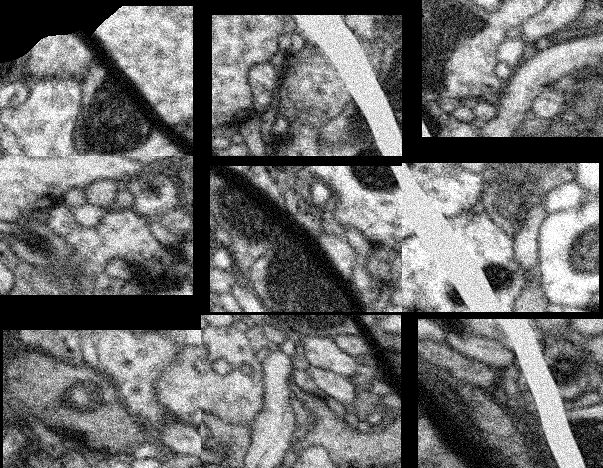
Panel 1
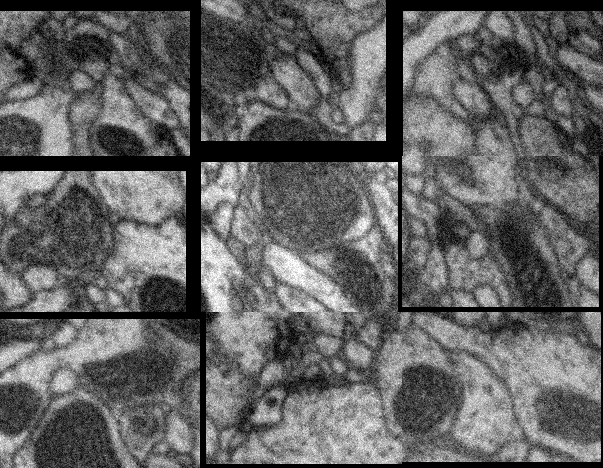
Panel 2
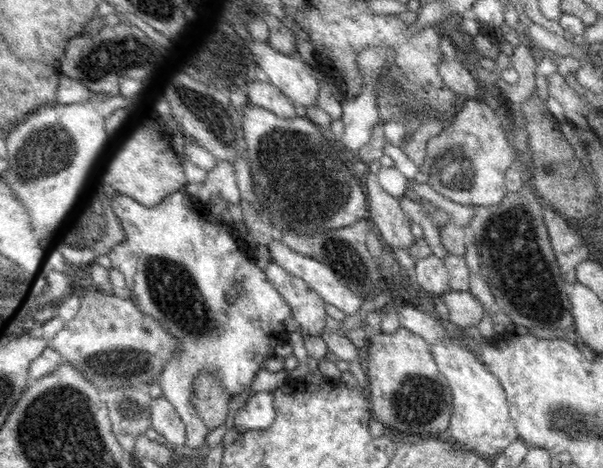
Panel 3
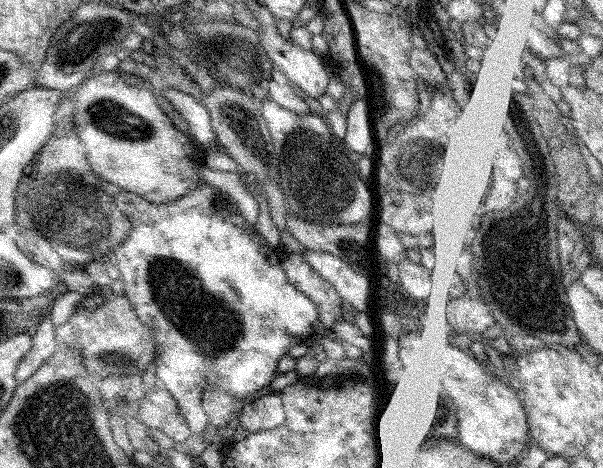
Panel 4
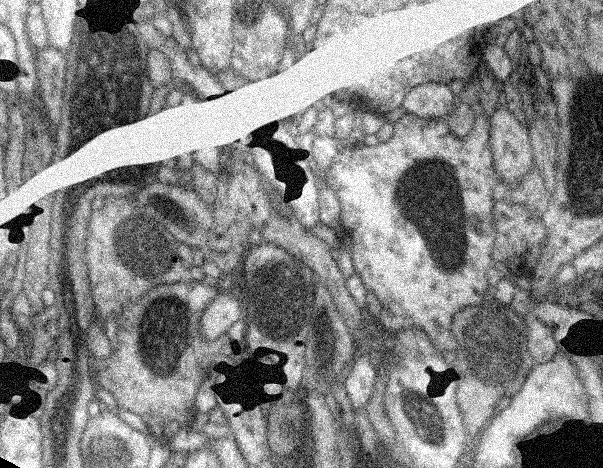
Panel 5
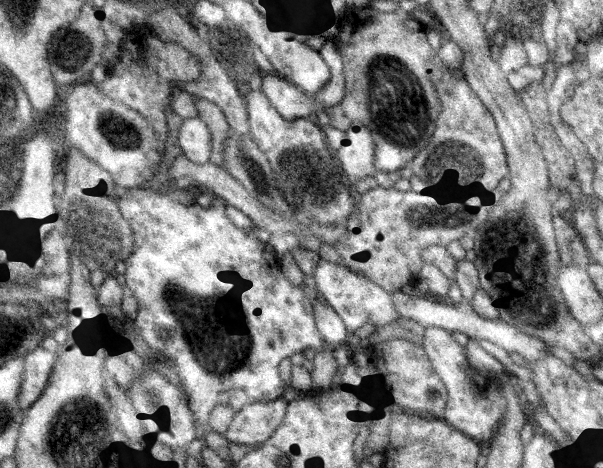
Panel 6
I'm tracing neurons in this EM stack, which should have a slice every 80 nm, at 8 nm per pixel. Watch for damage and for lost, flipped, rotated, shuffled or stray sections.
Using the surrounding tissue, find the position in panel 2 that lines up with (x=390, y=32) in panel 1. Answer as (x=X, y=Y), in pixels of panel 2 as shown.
(x=155, y=418)

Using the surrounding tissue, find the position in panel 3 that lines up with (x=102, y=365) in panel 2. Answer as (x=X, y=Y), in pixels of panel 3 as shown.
(x=92, y=353)

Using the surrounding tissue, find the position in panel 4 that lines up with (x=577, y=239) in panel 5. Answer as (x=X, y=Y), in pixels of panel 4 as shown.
(x=57, y=359)

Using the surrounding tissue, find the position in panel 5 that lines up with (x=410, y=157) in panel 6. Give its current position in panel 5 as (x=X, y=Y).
(x=182, y=283)

